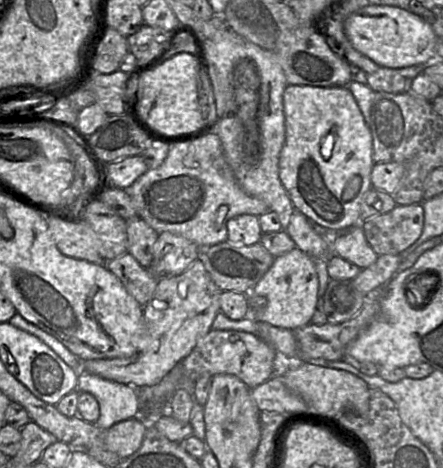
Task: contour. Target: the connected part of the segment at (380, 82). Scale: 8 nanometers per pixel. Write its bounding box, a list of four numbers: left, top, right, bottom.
[366,64,427,93]

